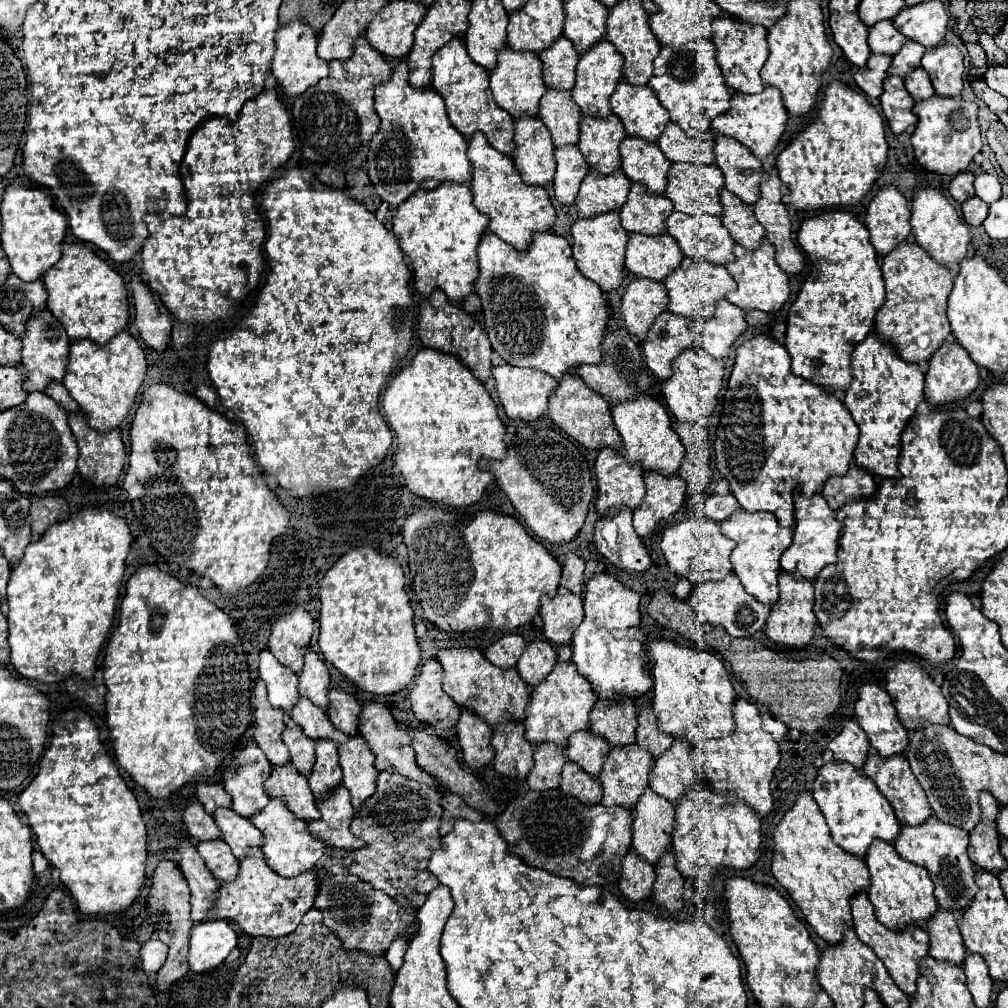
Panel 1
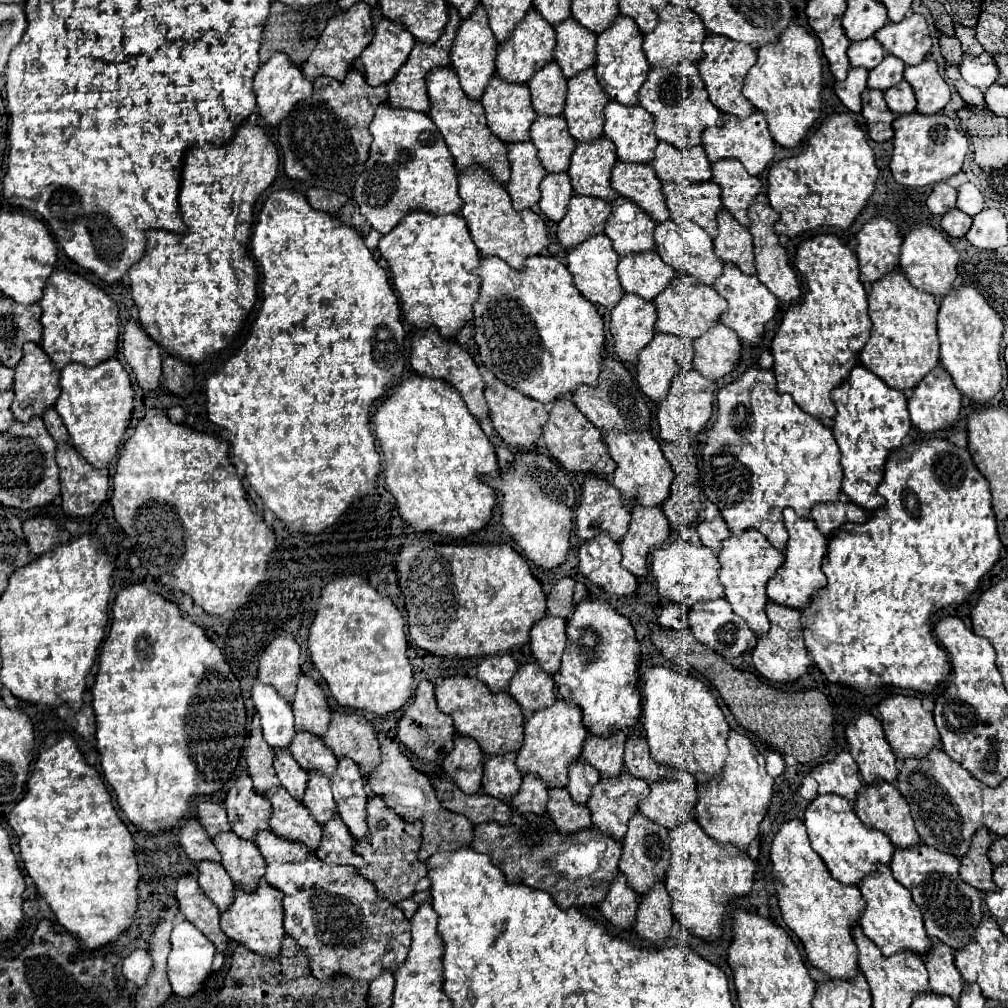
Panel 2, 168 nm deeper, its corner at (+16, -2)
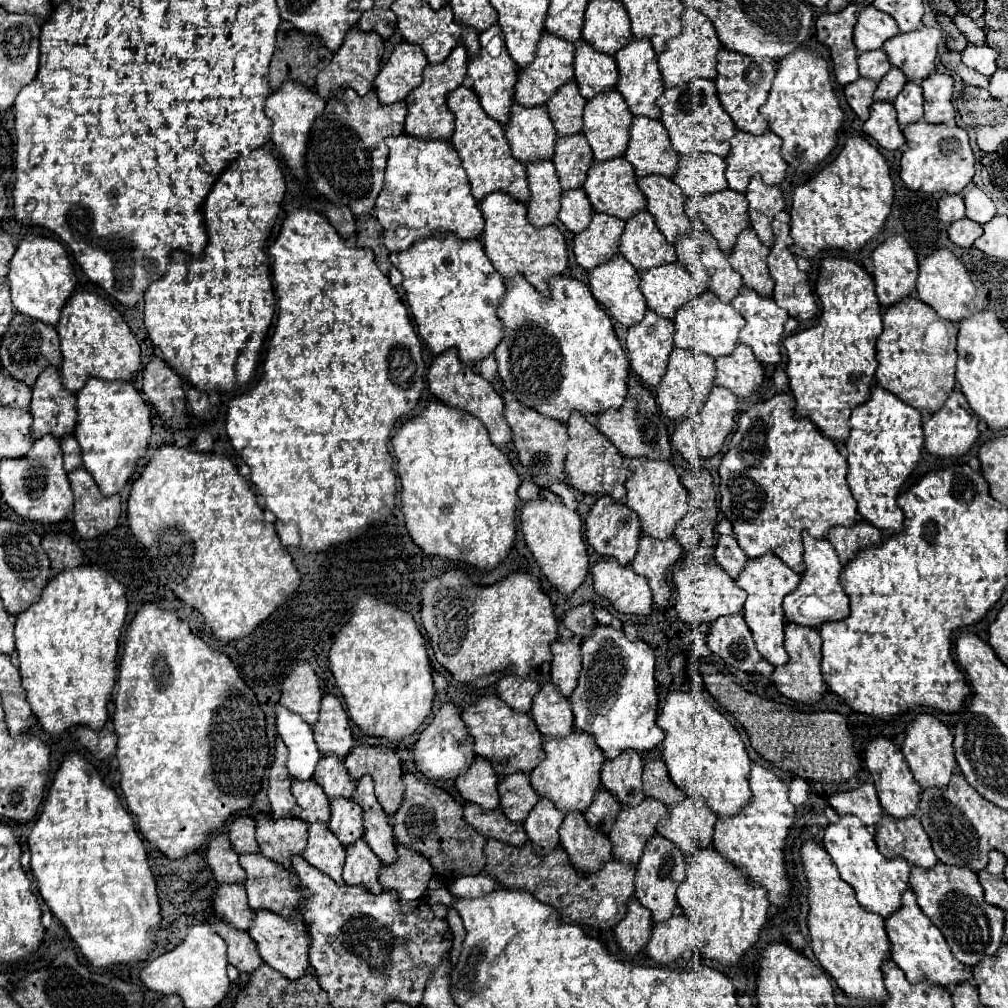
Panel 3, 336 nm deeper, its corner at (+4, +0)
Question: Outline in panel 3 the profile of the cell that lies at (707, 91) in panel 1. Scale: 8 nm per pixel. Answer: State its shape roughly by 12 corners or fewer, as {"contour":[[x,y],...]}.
{"contour":[[714,81],[666,87],[660,121],[680,155],[728,155],[734,121]]}

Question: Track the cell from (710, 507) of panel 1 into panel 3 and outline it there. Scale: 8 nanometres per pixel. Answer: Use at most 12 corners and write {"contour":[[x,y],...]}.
{"contour":[[734,533],[720,535],[714,559],[738,577],[746,563]]}

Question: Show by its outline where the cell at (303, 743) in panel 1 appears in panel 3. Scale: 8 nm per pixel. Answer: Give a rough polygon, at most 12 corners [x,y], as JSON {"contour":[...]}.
{"contour":[[292,779],[300,819],[328,823],[330,803],[314,779]]}

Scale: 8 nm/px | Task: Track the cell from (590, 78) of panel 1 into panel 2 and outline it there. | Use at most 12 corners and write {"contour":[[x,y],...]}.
{"contour":[[586,69],[568,81],[564,117],[576,141],[604,135],[610,101]]}

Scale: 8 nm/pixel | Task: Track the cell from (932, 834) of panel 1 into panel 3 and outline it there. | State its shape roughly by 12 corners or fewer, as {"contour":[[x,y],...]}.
{"contour":[[912,865],[920,909],[954,957],[976,965],[1004,941],[1004,911],[968,867]]}

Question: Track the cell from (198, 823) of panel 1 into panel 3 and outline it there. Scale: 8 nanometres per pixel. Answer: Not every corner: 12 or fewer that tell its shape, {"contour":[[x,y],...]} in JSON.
{"contour":[[224,833],[208,841],[206,861],[218,883],[244,881]]}

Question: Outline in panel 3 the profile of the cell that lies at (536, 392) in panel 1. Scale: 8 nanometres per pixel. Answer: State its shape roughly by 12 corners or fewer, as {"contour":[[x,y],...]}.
{"contour":[[504,405],[518,459],[538,487],[564,479],[566,425]]}

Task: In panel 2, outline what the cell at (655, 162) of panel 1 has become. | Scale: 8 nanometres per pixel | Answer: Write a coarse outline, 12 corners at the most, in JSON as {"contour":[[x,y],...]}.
{"contour":[[618,161],[612,187],[652,215],[670,219],[652,165]]}

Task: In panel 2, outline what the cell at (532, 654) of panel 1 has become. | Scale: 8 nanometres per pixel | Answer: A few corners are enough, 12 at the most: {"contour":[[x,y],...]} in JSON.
{"contour":[[538,663],[520,667],[508,693],[524,715],[556,701],[554,681]]}

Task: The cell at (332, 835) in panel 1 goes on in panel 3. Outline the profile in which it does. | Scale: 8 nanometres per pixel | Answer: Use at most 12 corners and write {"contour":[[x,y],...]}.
{"contour":[[360,837],[346,847],[344,881],[380,893],[382,861]]}

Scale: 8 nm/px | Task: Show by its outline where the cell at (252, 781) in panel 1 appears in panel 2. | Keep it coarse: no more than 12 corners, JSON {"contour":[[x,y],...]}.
{"contour":[[248,773],[234,779],[224,799],[232,831],[256,841],[270,831],[272,805]]}

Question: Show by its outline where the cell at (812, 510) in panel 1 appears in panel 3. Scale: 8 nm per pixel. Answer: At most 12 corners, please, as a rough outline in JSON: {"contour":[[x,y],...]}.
{"contour":[[802,533],[800,585],[786,621],[820,627],[848,615],[842,563],[828,539]]}

